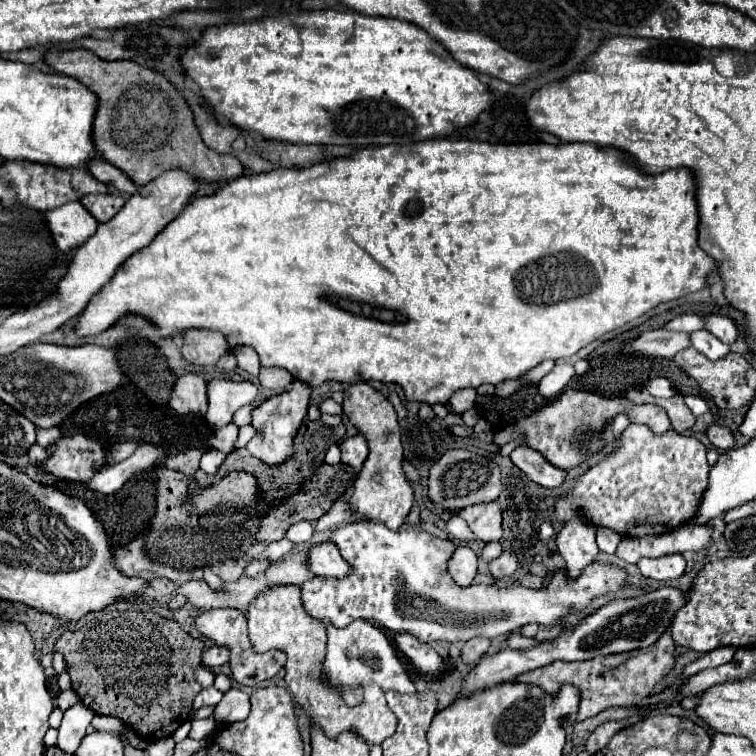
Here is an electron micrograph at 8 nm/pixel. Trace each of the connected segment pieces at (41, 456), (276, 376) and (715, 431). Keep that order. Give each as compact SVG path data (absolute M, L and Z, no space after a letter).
M33 444L27 454L29 454L29 458L31 458L31 464L33 464L37 470L43 470L41 466L43 466L43 462L45 462L45 458L47 458L47 452L45 452L39 444Z
M261 368L259 382L263 388L281 390L287 384L291 384L291 374L287 374L287 370L283 370L283 368Z
M713 424L711 428L707 428L707 436L713 442L713 446L719 448L719 450L735 448L735 434L725 426L715 426Z

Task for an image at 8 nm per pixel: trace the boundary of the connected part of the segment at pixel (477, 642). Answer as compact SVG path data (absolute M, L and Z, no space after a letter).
M473 638L473 640L469 640L463 646L461 656L463 656L465 662L471 662L473 664L473 662L477 662L489 650L489 646L491 646L491 640L487 640L487 638Z

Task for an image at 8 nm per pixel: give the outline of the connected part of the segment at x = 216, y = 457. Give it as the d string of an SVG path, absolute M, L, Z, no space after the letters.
M207 450L207 452L203 452L203 456L201 456L201 468L203 468L205 472L213 474L213 472L221 466L223 460L225 460L225 454L223 454L223 452Z

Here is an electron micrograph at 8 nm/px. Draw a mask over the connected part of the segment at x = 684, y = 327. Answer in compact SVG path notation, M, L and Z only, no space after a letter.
M682 314L672 319L665 328L670 331L689 333L705 329L705 321L696 314Z

